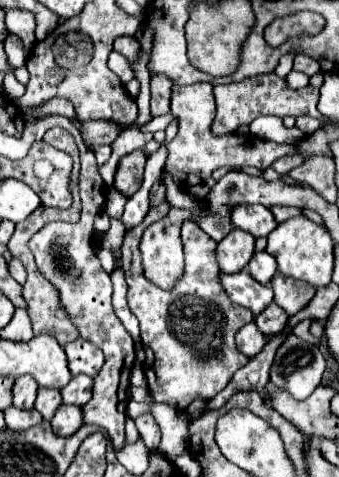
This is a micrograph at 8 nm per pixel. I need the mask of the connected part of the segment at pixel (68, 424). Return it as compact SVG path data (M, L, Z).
M62 404L52 418L52 430L58 436L72 436L82 426L82 410L78 406Z

